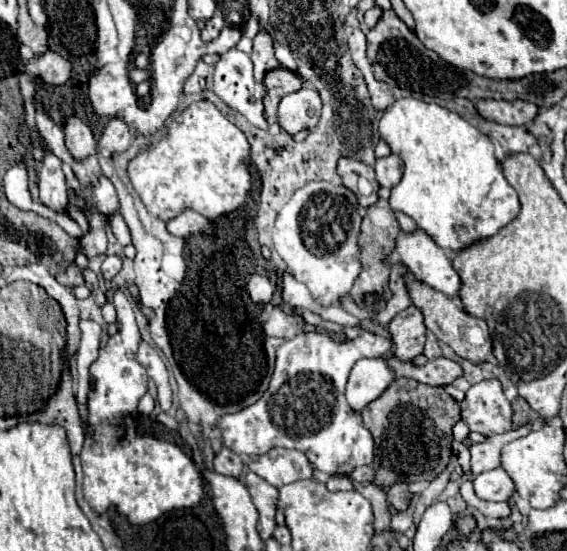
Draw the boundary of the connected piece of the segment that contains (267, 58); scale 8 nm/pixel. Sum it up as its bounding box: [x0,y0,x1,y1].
[252,30,278,84]

